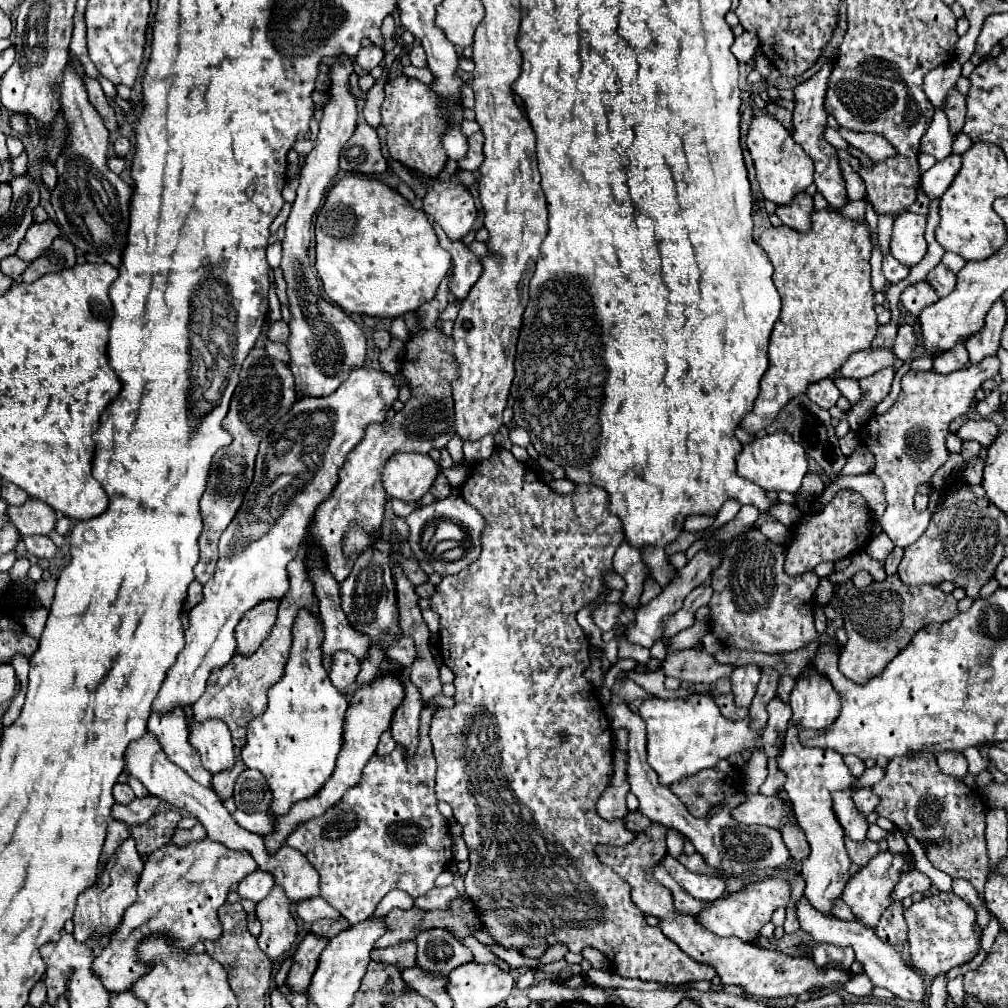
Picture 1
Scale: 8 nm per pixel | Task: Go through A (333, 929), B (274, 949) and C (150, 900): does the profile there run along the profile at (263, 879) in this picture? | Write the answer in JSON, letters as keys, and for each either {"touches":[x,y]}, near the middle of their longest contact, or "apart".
{"A":"apart","B":{"touches":[267,895]},"C":{"touches":[247,875]}}

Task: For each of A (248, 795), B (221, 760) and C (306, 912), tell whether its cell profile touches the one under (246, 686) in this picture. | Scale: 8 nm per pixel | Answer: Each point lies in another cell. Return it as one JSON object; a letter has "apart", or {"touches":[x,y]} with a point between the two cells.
{"A":"apart","B":{"touches":[209,719]},"C":"apart"}

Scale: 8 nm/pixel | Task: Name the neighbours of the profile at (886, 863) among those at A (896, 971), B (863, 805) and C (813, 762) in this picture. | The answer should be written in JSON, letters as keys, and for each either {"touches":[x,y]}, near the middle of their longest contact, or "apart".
{"A":{"touches":[863,924]},"B":"apart","C":{"touches":[844,887]}}

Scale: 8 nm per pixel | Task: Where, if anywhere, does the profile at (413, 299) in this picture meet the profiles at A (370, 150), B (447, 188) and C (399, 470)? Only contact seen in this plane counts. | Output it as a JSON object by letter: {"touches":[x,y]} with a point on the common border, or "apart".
{"A":{"touches":[365,175]},"B":{"touches":[426,214]},"C":"apart"}

